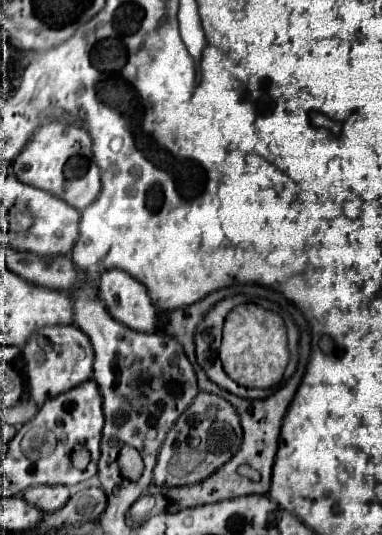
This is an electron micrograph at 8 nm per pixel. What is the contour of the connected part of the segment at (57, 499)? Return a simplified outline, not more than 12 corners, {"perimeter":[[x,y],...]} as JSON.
{"perimeter":[[65,485],[25,491],[25,501],[43,513],[61,509],[69,499]]}

